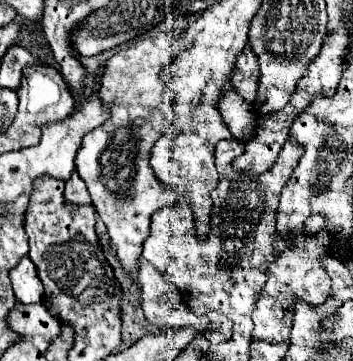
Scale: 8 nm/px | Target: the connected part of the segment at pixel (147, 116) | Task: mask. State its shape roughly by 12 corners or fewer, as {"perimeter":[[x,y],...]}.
{"perimeter":[[144,38],[106,62],[110,118],[76,170],[134,278],[150,216],[178,200],[150,168],[168,130],[162,70],[190,42]]}

